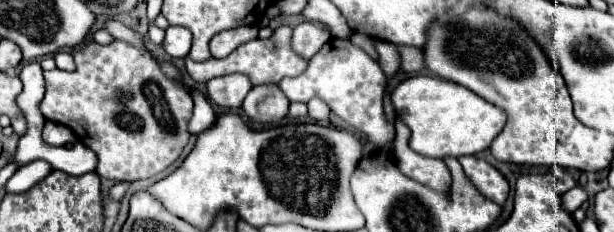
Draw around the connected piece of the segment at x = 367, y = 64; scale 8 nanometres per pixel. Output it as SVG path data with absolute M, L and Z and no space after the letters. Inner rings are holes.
M331 38L329 42L325 42L323 48L309 60L309 66L303 74L295 78L283 78L279 82L281 92L289 98L289 102L309 102L315 96L325 100L337 116L367 134L367 138L379 148L395 136L395 128L387 124L383 116L385 84L387 78L381 66L371 60L361 48L353 46L349 40L339 38Z

